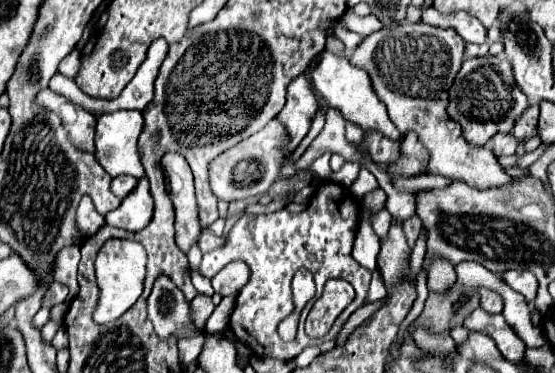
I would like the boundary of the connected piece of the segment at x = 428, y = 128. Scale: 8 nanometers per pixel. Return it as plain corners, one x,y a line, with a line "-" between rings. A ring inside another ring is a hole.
416,22
410,24
410,36
408,38
400,38
392,34
392,28
384,26
382,32
374,32
370,36
366,36
354,50
354,54
350,56
350,62
354,66
362,66
372,80
372,88
374,92
380,96
380,100
386,104
388,114
394,122
394,126
400,130
400,138
398,140
390,140
386,138
382,132
364,132
364,148
368,150
368,154
372,156
374,162
398,162
402,158
402,140
406,138
408,132
416,132
418,140
424,144
424,148
428,150
428,164
426,164
426,172
428,174
440,174
452,180
462,180
468,186
474,188
500,188
500,186
508,186
514,182
514,178
510,174
506,174
506,170
500,166
496,154
492,150
488,150
486,146
476,146
470,144
464,136
462,136
462,128
456,120
452,120
448,116
448,90
462,66
462,58
464,58
464,40
462,36
454,30
454,28
438,28
438,26
430,26
424,22

